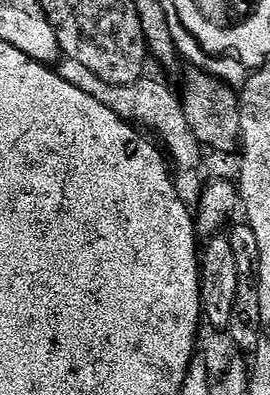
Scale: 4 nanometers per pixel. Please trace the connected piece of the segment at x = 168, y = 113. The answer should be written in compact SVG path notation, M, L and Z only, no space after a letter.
M65 58L59 59L56 71L59 76L72 82L76 90L84 90L88 98L96 98L100 106L108 106L108 110L115 112L126 123L141 126L143 129L151 128L155 132L153 135L164 145L165 153L175 169L183 168L186 172L194 172L201 166L204 146L196 138L196 134L192 134L192 126L188 126L188 118L184 114L179 93L175 89L173 92L168 85L161 84L158 80L150 80L151 78L140 79L128 86L116 86L96 78L96 74L80 66L80 62Z

